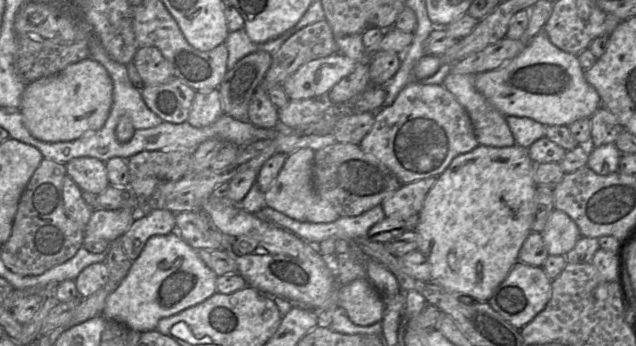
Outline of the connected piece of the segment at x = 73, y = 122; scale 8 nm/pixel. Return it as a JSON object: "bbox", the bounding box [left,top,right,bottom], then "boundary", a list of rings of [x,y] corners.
{"bbox":[21,59,113,142],"boundary":[[[91,59],[68,65],[52,76],[26,85],[21,98],[24,126],[43,142],[72,141],[88,131],[101,129],[113,104],[113,82],[105,67]]]}

